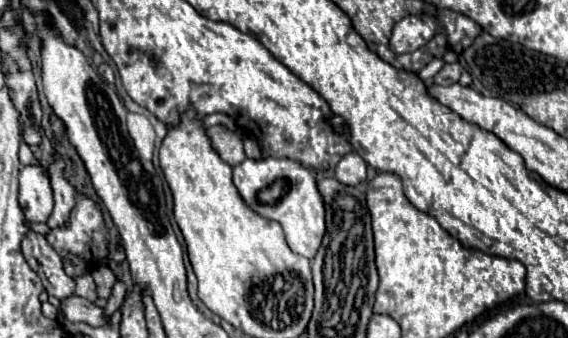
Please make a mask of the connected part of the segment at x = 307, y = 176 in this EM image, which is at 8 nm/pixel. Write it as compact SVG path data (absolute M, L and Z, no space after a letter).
M245 159L233 167L233 185L241 199L263 219L277 221L283 227L287 245L293 253L313 259L325 233L325 207L315 185L315 173L291 159Z

